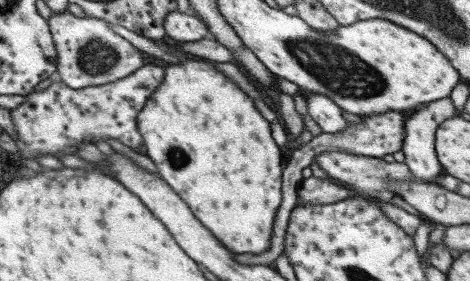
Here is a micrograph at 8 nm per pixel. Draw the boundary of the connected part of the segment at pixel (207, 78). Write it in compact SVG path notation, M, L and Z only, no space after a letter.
M184 58L182 62L177 64L163 64L163 78L156 86L152 95L144 102L142 109L136 114L136 127L138 133L142 136L143 149L141 153L148 156L152 160L156 168L157 175L162 178L192 211L192 215L204 225L206 229L233 254L251 253L256 255L268 249L268 237L270 237L270 229L272 229L272 217L276 213L276 207L280 203L280 171L282 171L282 157L280 157L280 149L274 145L272 137L270 137L270 127L268 121L262 119L262 115L258 113L258 109L254 107L252 99L230 79L226 79L222 73L218 72L206 60L192 60L192 58Z

